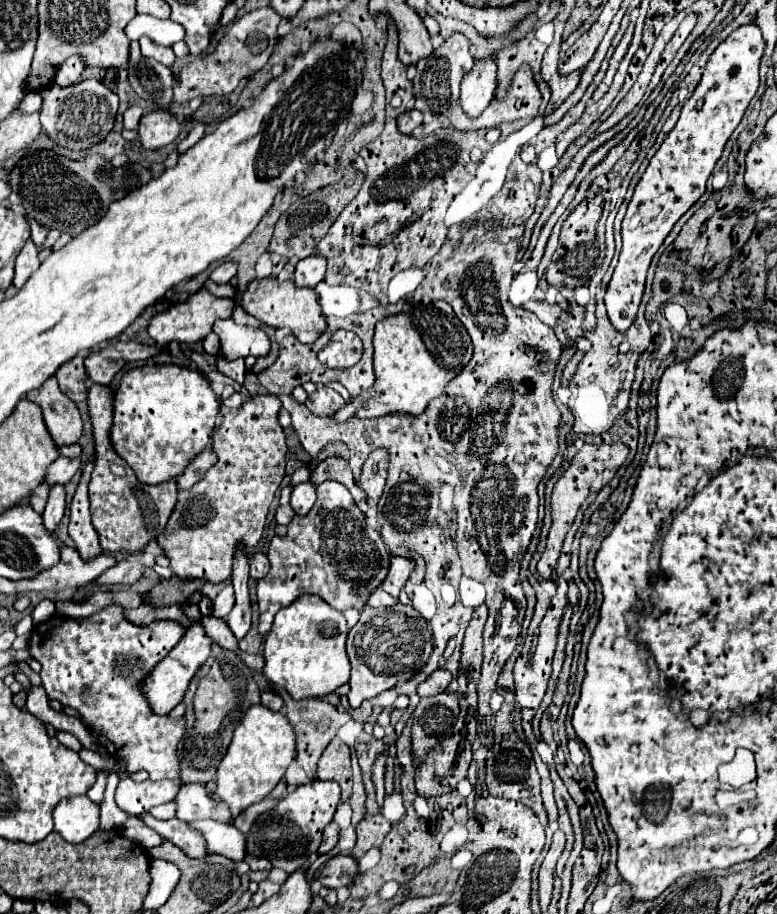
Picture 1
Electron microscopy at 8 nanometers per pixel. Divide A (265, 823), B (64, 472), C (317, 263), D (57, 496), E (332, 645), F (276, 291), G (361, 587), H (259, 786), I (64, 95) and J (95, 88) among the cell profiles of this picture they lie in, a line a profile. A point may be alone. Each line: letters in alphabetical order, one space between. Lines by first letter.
A
B
C
D
E
F
G
H
I J

